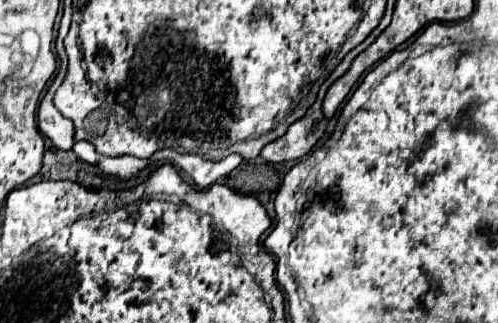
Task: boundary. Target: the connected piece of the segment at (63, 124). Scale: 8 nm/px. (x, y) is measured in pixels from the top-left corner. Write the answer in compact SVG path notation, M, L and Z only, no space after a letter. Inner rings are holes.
M62 44L56 46L56 52L58 52L58 58L60 58L60 66L58 66L58 74L56 74L52 86L48 88L46 96L40 102L40 108L38 108L38 128L40 128L40 132L44 136L48 136L52 140L52 144L58 150L70 150L74 146L74 124L68 118L64 118L62 114L58 114L58 110L54 108L54 102L52 102L58 86L66 78L68 58L66 58L66 52L64 52Z

